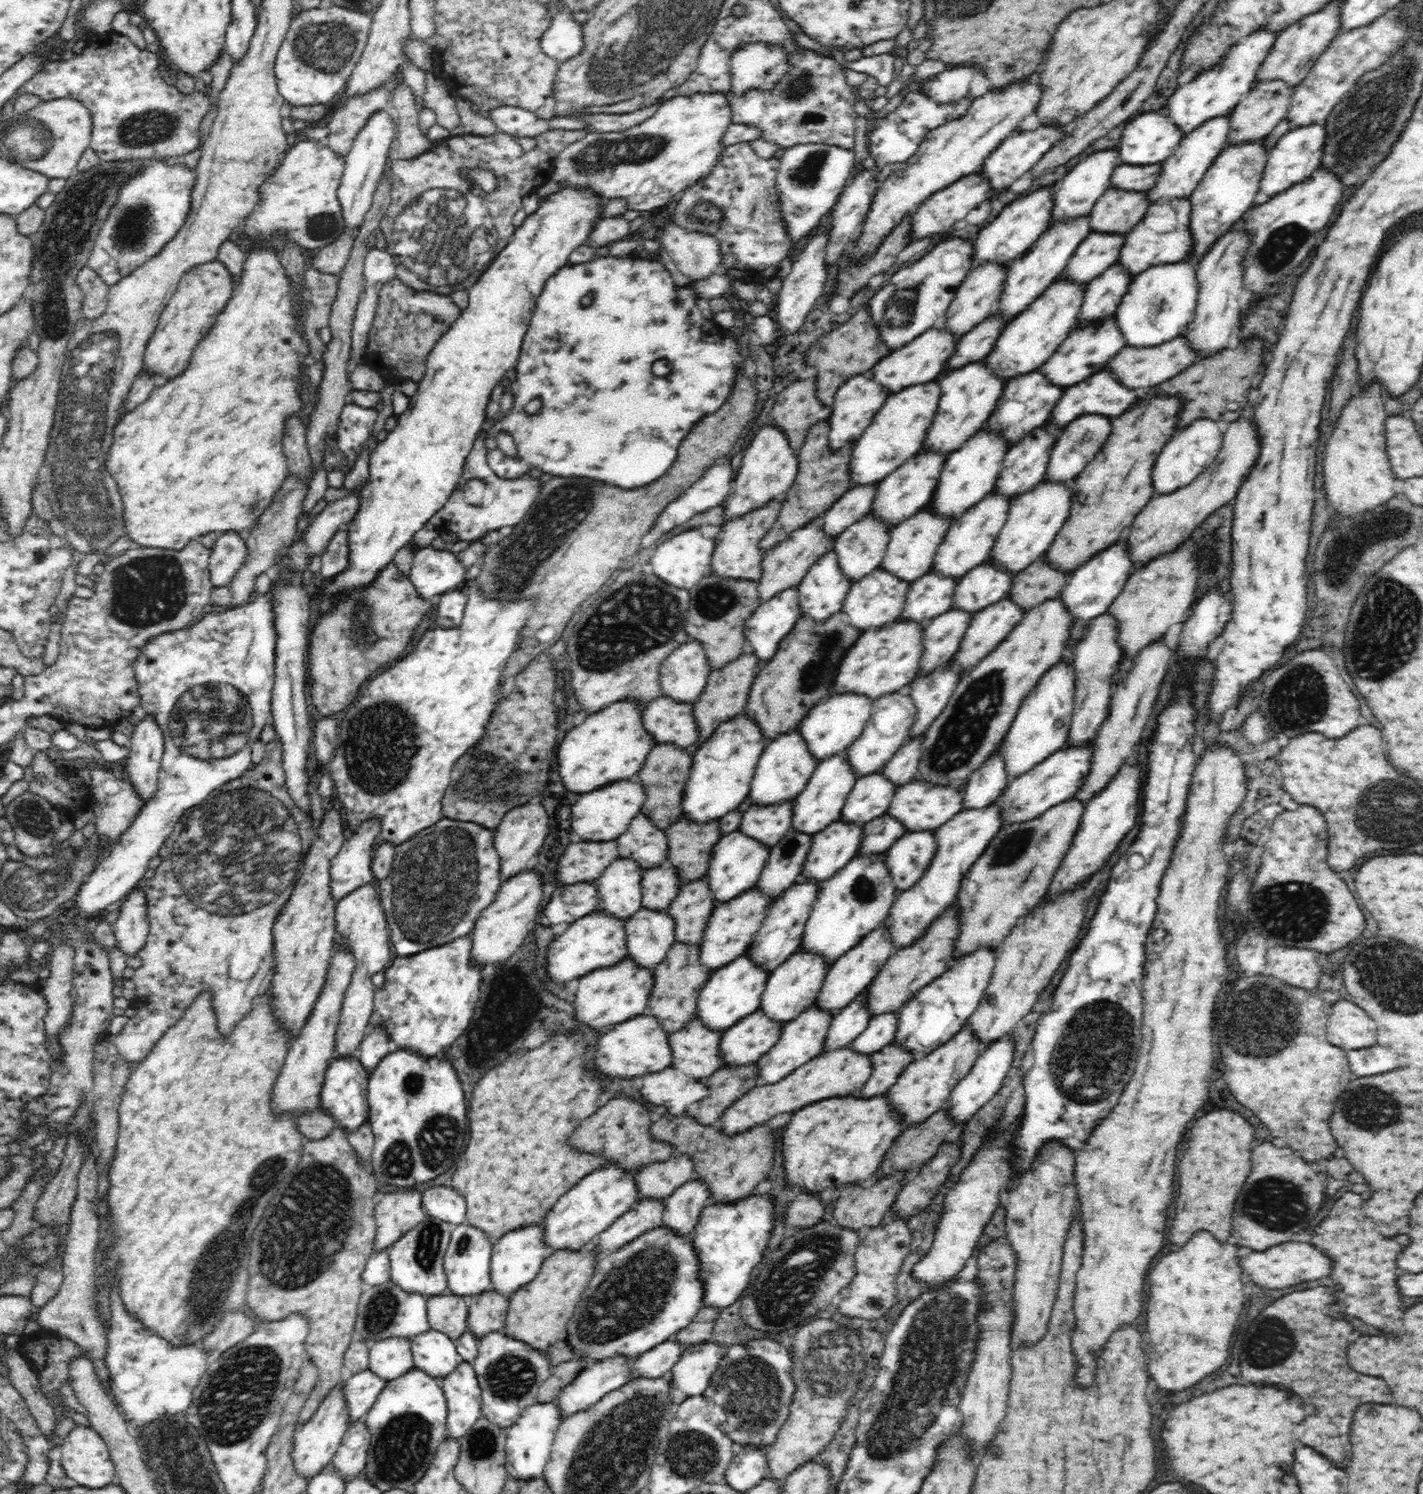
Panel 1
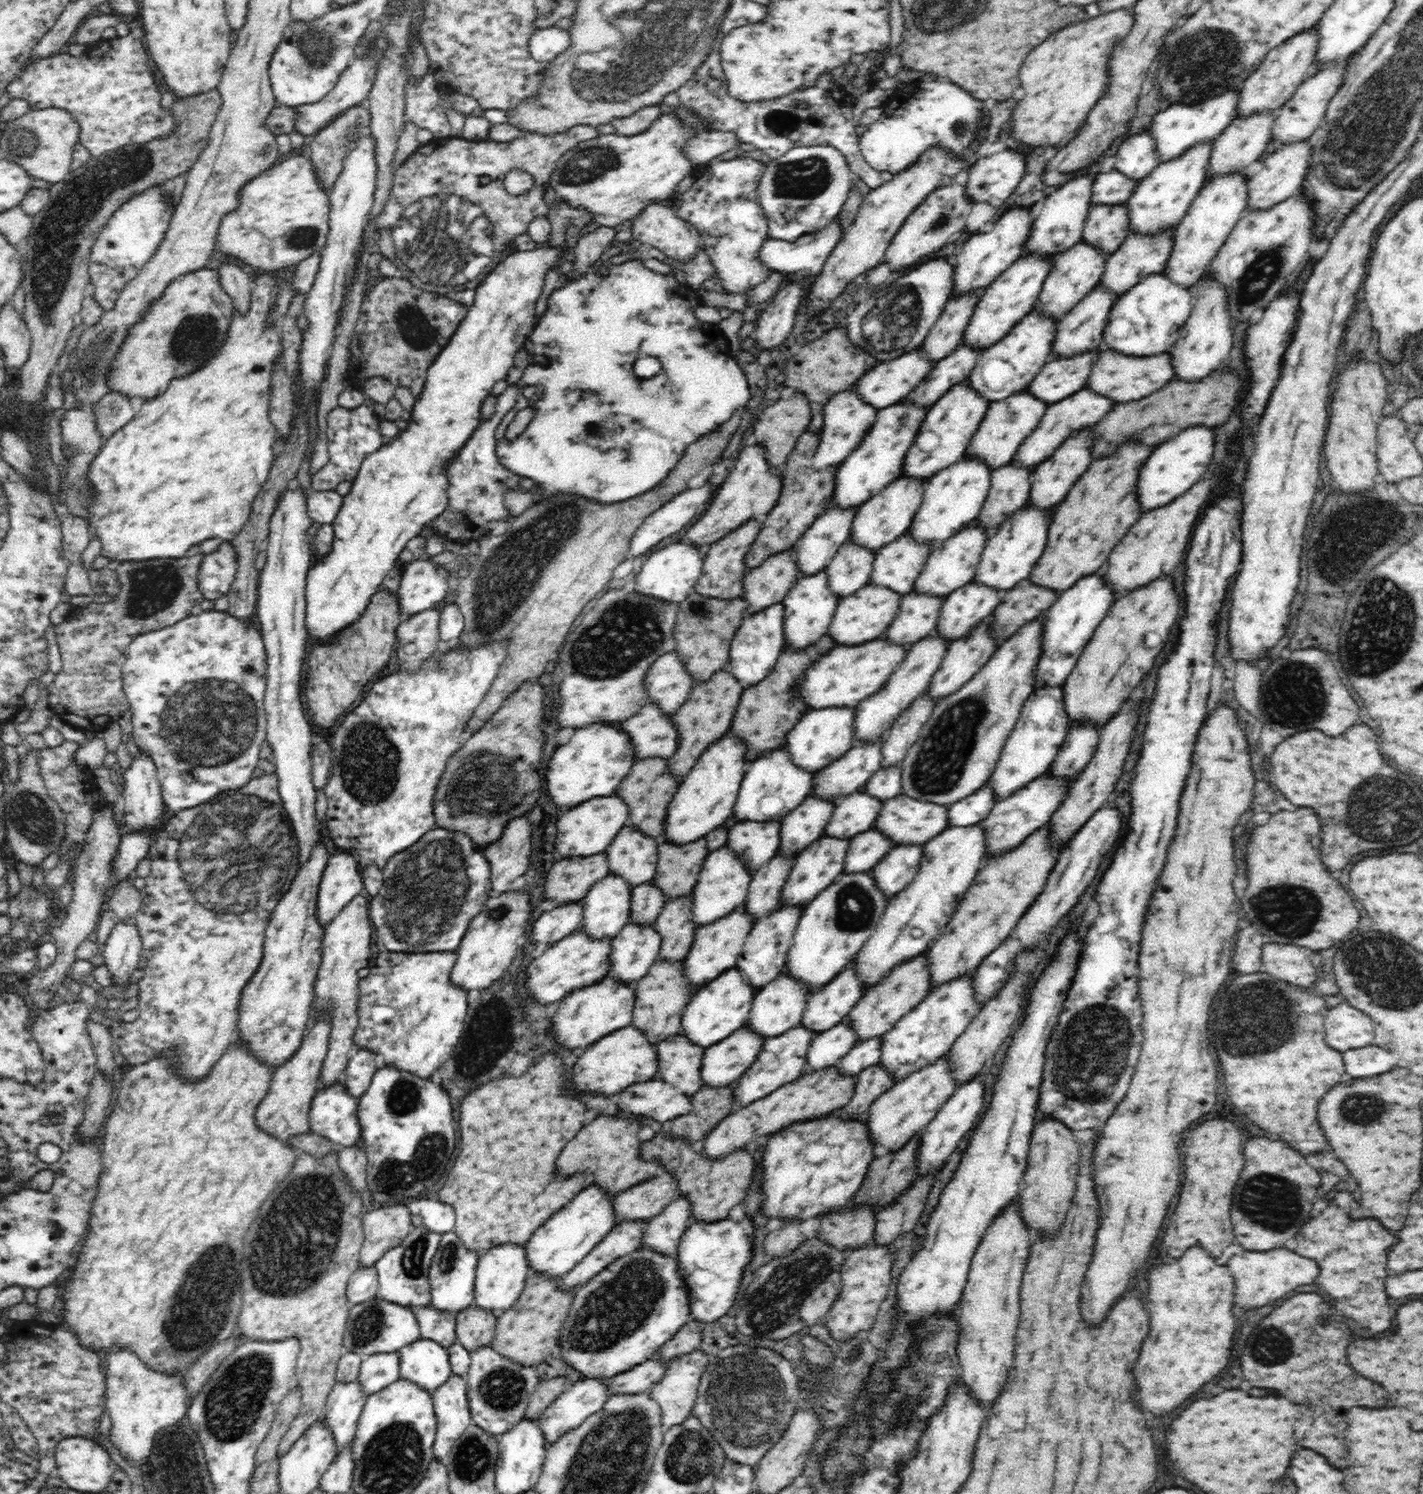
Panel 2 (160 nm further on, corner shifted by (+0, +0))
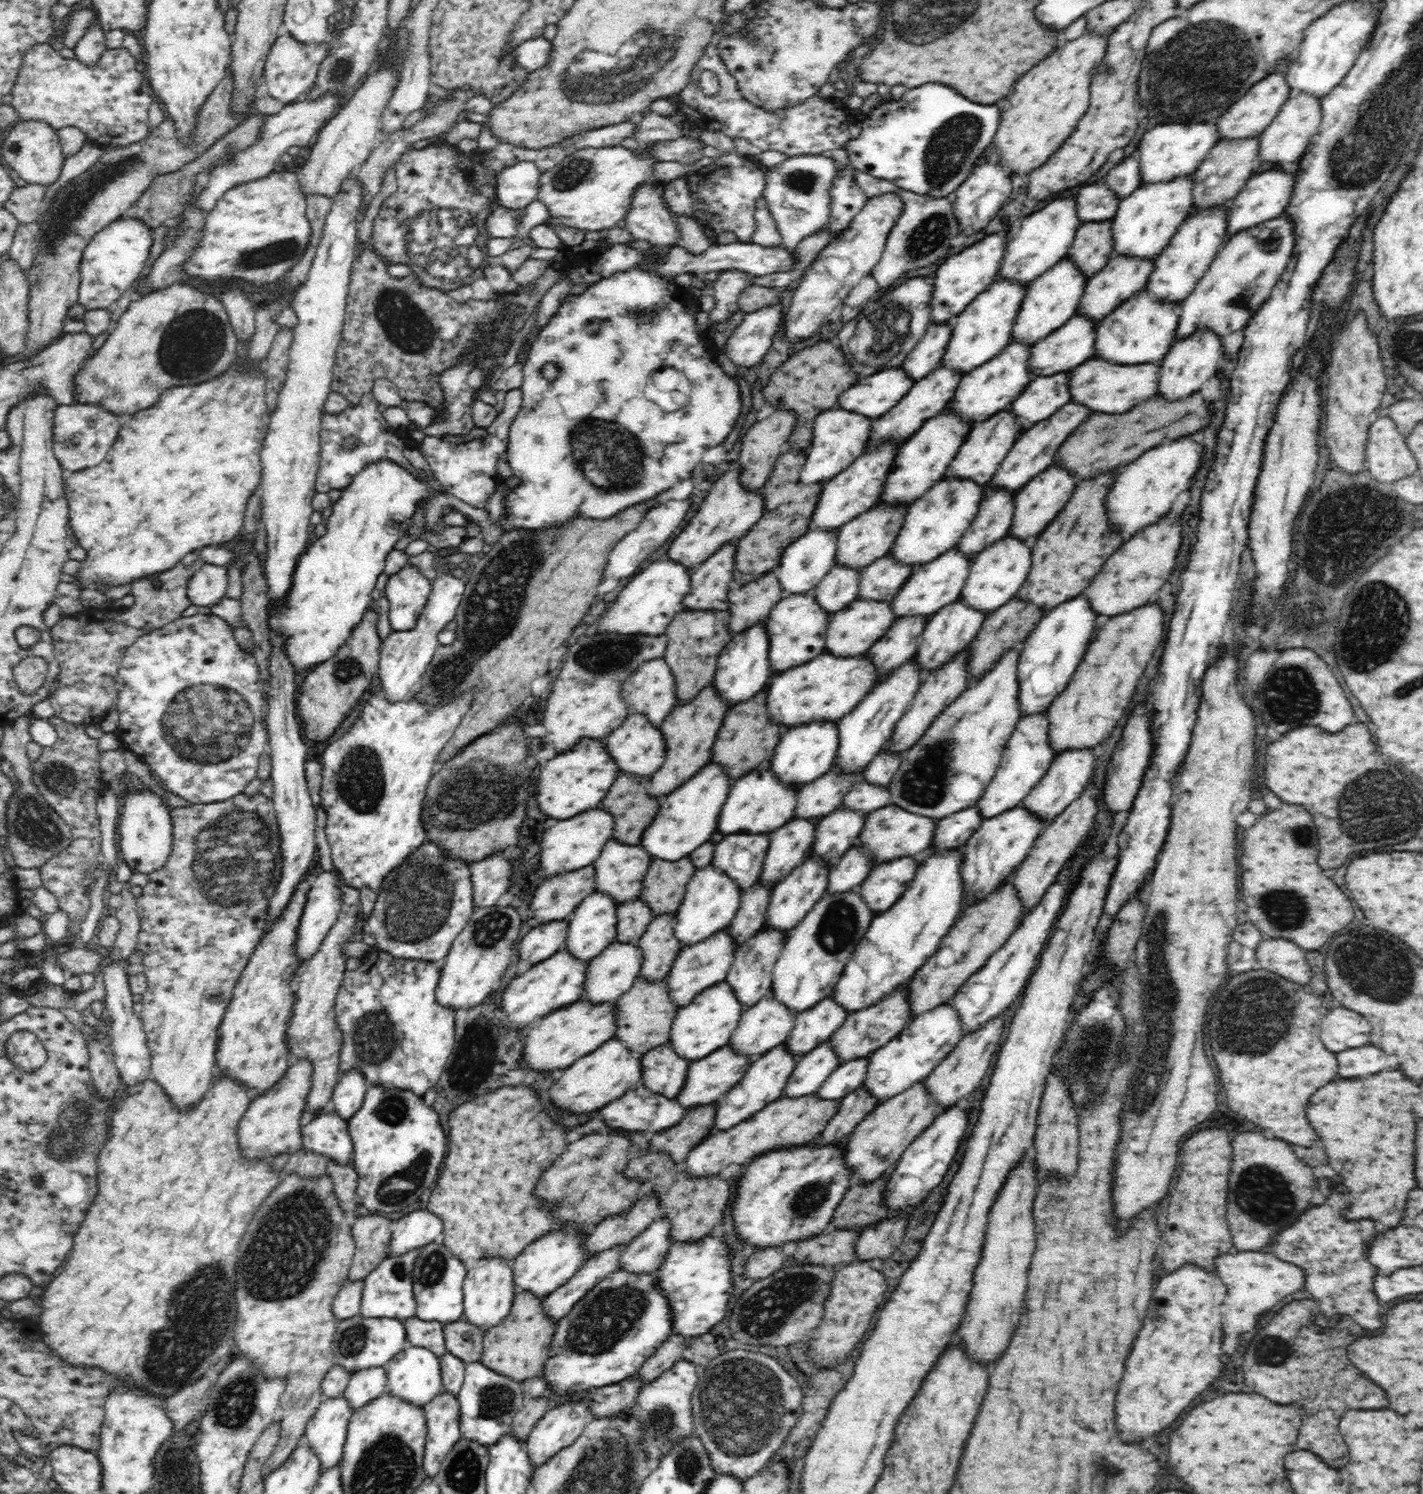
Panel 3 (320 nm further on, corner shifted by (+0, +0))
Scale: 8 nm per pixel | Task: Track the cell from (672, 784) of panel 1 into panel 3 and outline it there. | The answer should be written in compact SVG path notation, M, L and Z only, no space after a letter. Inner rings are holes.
M619 774L612 783L610 790L600 802L600 806L611 812L614 817L613 838L622 844L636 846L641 841L643 830L651 823L660 808L662 797L648 796L651 776L634 776L633 774Z

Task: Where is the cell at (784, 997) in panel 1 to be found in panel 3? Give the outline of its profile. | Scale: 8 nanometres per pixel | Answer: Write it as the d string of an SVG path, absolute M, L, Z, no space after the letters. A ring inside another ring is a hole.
M773 995L760 998L754 1006L746 1008L740 1018L740 1024L734 1029L729 1040L731 1050L741 1056L758 1056L766 1054L768 1050L780 1046L789 1037L792 1027L796 1021L796 1014L790 1009L786 1009L786 1005L778 1002Z

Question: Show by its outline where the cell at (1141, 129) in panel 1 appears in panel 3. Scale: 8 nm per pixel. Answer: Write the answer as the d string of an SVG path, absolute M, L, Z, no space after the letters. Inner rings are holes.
M1137 154L1125 156L1118 164L1112 165L1102 180L1119 198L1124 200L1141 185L1140 163Z

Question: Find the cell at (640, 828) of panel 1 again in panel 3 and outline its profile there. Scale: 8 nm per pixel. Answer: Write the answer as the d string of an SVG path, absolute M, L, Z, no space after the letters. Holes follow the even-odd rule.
M612 838L606 842L600 856L593 862L595 868L595 890L611 894L611 897L622 904L628 900L635 900L641 893L642 882L653 858L641 847L628 846Z

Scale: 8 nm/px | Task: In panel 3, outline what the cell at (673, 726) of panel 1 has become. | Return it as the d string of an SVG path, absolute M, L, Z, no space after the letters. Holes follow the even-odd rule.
M631 713L627 719L604 738L608 754L618 765L622 774L634 776L652 776L664 762L666 755L666 743L659 727L654 726L647 716Z

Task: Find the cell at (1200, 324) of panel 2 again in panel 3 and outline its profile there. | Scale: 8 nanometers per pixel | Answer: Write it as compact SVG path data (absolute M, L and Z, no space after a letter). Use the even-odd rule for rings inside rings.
M1198 330L1196 334L1172 344L1170 350L1160 362L1158 395L1170 402L1174 402L1174 400L1180 400L1180 398L1186 398L1190 394L1198 392L1204 382L1208 382L1212 376L1216 376L1219 370L1216 367L1216 362L1222 354L1220 339L1221 337L1211 330Z

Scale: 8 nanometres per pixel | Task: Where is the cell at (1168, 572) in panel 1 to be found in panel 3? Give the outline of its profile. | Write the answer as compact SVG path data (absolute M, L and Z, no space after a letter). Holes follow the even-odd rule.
M1153 599L1148 604L1140 606L1140 608L1134 608L1130 612L1122 612L1116 617L1101 621L1094 638L1088 645L1082 662L1074 671L1072 680L1047 710L1049 720L1048 745L1054 749L1055 756L1072 750L1093 750L1094 747L1101 744L1103 740L1106 740L1112 734L1118 720L1122 720L1126 706L1131 703L1130 700L1136 692L1136 685L1140 680L1140 676L1142 676L1148 661L1154 654L1154 650L1162 640L1163 613Z

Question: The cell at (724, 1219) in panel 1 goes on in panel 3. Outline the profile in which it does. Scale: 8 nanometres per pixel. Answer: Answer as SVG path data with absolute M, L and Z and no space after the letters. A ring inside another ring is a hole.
M711 1234L696 1240L696 1242L674 1242L668 1249L668 1254L662 1266L656 1270L657 1284L662 1289L671 1308L671 1334L679 1334L686 1339L710 1332L728 1312L728 1299L733 1292L732 1275L730 1274L731 1255L723 1238Z

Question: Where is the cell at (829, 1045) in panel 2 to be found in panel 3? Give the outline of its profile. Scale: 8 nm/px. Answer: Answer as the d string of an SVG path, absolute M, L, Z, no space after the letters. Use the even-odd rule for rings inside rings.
M822 1042L814 1050L798 1058L792 1074L788 1077L783 1096L800 1098L816 1094L840 1064L842 1062L839 1062L831 1042Z

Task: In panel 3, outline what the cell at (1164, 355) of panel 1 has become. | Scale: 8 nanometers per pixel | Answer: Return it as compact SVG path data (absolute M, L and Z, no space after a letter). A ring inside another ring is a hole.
M1094 356L1069 371L1068 384L1071 400L1084 404L1094 413L1122 414L1128 412L1139 402L1158 394L1159 368L1159 362L1126 365L1108 362Z

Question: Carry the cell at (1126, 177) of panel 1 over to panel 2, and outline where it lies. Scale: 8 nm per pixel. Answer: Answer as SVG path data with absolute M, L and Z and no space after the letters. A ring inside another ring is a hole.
M1115 168L1095 175L1091 204L1125 204L1140 180L1132 180Z

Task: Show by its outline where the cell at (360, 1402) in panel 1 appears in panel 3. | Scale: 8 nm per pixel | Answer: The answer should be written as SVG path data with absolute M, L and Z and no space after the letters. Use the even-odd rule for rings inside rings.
M344 1396L324 1399L308 1421L303 1444L312 1449L320 1461L321 1473L337 1466L344 1454L348 1423L353 1408Z

